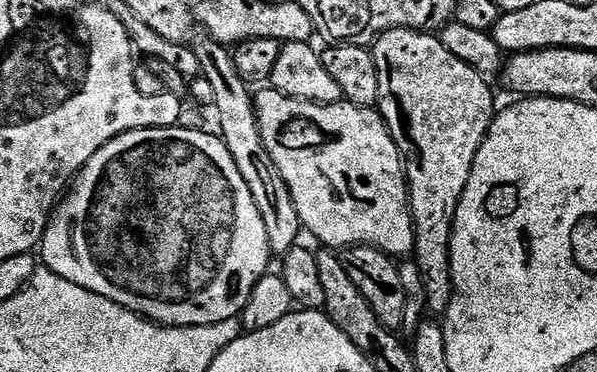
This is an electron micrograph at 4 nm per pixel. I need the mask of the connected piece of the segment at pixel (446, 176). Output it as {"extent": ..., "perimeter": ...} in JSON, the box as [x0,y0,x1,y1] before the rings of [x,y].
{"extent":[371,29,497,317],"perimeter":[[[407,29],[387,30],[377,36],[371,50],[376,65],[376,75],[379,77],[379,93],[377,94],[376,101],[377,110],[384,119],[384,123],[388,127],[405,164],[405,182],[409,189],[409,212],[413,215],[412,258],[418,265],[419,273],[422,274],[423,286],[426,290],[426,309],[428,314],[433,317],[443,317],[451,305],[451,297],[453,296],[453,278],[451,277],[451,261],[449,260],[449,242],[451,241],[451,233],[453,232],[453,214],[463,197],[463,189],[467,189],[467,179],[470,177],[471,169],[474,165],[475,153],[478,152],[479,145],[489,131],[489,127],[493,122],[493,116],[497,112],[497,104],[495,105],[493,93],[488,85],[490,82],[486,79],[486,76],[479,74],[473,66],[469,66],[466,62],[459,60],[459,57],[451,53],[443,45],[440,38],[432,32]]]}

